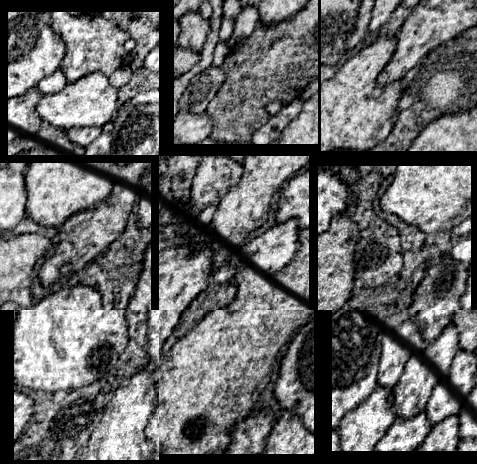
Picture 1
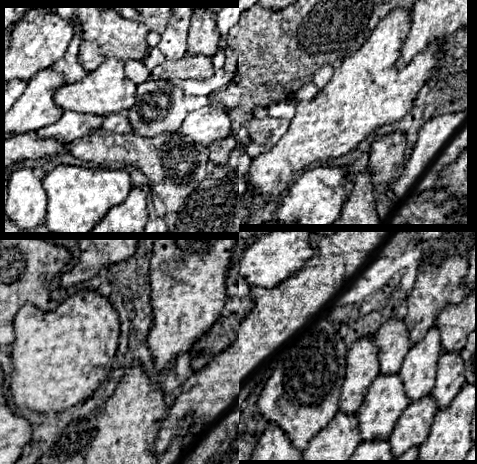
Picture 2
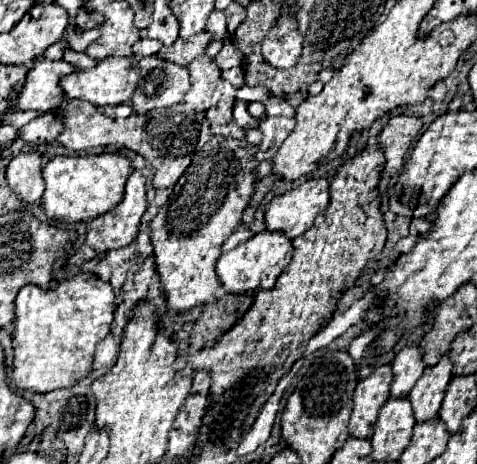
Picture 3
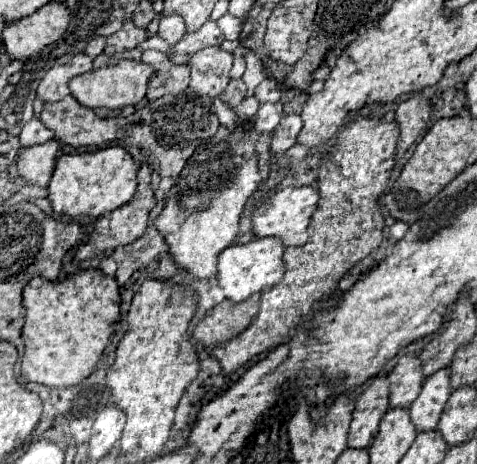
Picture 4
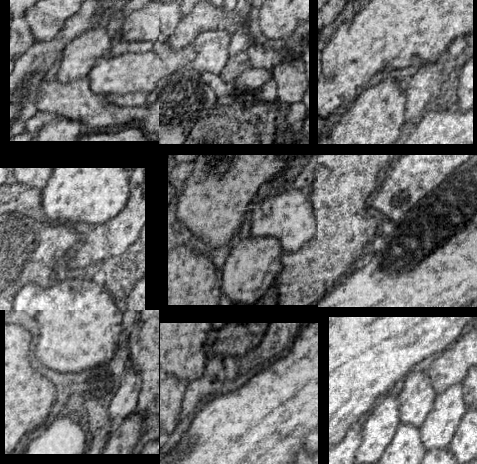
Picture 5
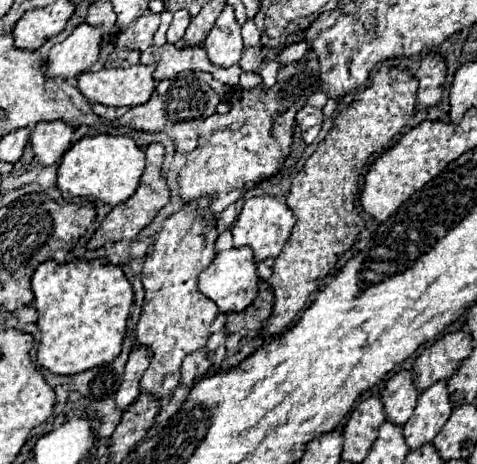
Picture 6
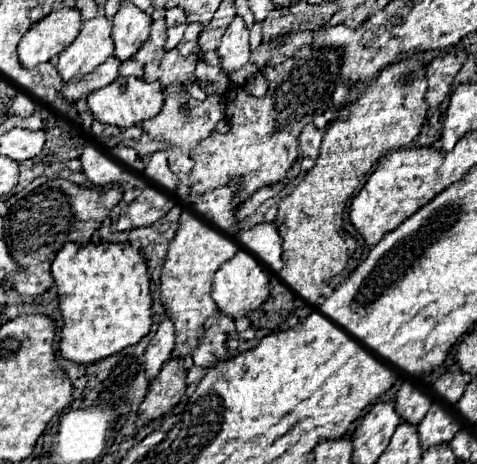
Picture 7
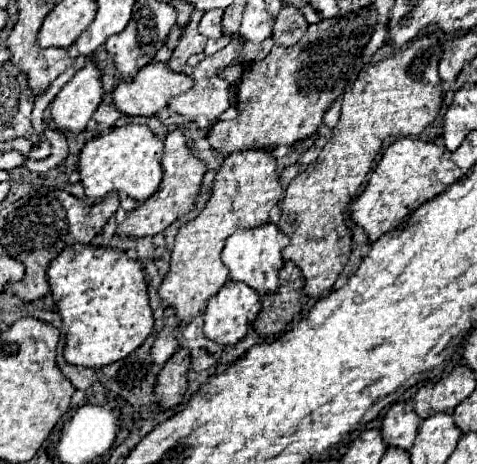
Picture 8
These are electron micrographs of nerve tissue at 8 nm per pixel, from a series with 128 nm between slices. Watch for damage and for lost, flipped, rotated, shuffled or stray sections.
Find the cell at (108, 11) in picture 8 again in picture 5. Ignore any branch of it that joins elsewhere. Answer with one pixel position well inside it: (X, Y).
(79, 58)

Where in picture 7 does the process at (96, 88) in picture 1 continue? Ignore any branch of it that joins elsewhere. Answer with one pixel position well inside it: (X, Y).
(127, 102)

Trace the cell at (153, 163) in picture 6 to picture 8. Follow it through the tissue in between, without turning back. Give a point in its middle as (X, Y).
(183, 174)

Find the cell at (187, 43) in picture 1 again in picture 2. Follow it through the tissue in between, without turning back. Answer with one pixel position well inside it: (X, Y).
(204, 36)

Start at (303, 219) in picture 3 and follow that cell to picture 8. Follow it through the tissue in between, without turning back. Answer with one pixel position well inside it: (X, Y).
(253, 255)

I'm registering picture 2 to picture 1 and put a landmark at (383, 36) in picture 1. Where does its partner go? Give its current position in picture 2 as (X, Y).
(381, 35)

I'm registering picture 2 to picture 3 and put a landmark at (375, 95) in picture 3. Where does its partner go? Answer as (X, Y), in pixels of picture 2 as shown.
(374, 95)

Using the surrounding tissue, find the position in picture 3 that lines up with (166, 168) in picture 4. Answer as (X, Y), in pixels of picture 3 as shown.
(166, 168)

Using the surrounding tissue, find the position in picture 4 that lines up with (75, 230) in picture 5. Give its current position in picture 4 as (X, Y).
(90, 217)

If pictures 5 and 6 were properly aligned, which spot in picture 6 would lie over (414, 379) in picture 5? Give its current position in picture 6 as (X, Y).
(399, 366)

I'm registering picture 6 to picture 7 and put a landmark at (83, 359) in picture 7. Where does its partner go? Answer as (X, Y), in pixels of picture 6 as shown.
(73, 366)

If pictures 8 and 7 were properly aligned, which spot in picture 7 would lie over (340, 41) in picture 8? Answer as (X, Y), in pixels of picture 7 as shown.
(334, 50)

